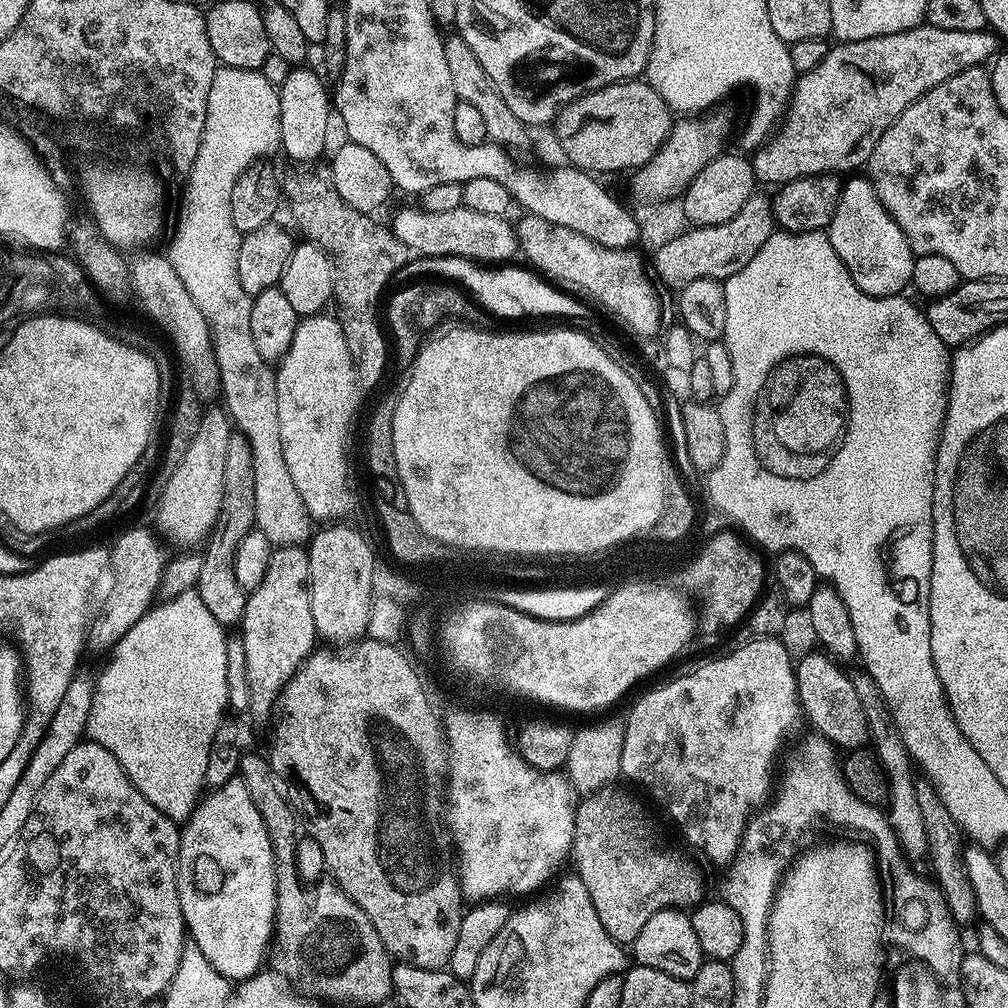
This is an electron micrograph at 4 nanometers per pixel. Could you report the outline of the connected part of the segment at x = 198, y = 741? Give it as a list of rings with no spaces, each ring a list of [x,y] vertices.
[[[196,591],[182,593],[172,601],[149,608],[142,619],[134,622],[111,649],[113,660],[94,680],[87,739],[98,746],[106,746],[142,795],[162,810],[162,814],[177,822],[190,819],[202,799],[206,788],[206,757],[210,755],[214,734],[225,719],[224,708],[229,707],[226,690],[229,637],[224,636],[224,632],[225,625],[210,614],[206,602],[202,602]]]

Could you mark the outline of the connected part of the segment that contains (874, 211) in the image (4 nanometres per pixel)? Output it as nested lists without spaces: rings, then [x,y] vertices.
[[[856,174],[843,181],[840,201],[826,235],[830,238],[830,246],[834,246],[834,254],[842,258],[854,282],[866,294],[898,296],[905,291],[904,287],[907,289],[911,285],[914,270],[912,247],[898,222],[894,222],[886,206],[882,206],[872,181],[863,175]]]

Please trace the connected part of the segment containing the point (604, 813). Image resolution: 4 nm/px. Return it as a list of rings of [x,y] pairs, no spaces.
[[[602,787],[596,792],[589,792],[577,803],[570,860],[573,865],[576,863],[575,875],[579,876],[582,886],[586,886],[590,902],[594,902],[594,910],[598,910],[598,919],[602,921],[602,926],[606,926],[606,934],[628,946],[634,938],[638,938],[638,930],[642,930],[642,926],[646,926],[646,921],[654,918],[658,910],[691,910],[697,904],[704,903],[706,893],[703,870],[690,857],[683,856],[660,837],[642,801],[635,800],[626,789],[614,787]]]

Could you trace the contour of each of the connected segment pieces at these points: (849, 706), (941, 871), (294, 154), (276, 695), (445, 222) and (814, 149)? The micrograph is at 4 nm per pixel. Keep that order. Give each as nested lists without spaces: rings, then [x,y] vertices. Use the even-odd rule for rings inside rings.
[[[816,652],[801,660],[799,657],[795,665],[796,690],[803,715],[808,715],[809,722],[816,727],[813,729],[837,749],[863,749],[869,743],[868,723],[866,713],[862,711],[862,702],[858,702],[858,693],[852,685],[852,677],[839,668],[841,665],[833,657]]]
[[[920,778],[916,781],[916,793],[918,794],[918,806],[922,813],[922,822],[926,829],[926,846],[928,847],[927,863],[932,863],[931,875],[934,882],[940,887],[940,892],[946,898],[946,906],[957,924],[967,926],[975,925],[978,920],[976,911],[976,899],[974,898],[974,882],[970,882],[970,874],[966,872],[964,850],[966,837],[964,831],[954,822],[950,810],[938,798],[936,789],[928,780]]]
[[[296,66],[278,86],[280,94],[280,146],[283,155],[292,160],[316,160],[324,152],[324,143],[328,140],[328,108],[330,112],[330,92],[324,89],[325,81],[319,71],[311,72],[308,66]]]
[[[307,547],[276,548],[270,558],[270,566],[266,566],[266,578],[262,578],[256,589],[248,593],[244,619],[238,628],[244,631],[242,639],[246,646],[246,682],[250,686],[247,711],[252,712],[253,721],[273,715],[292,675],[304,665],[317,647],[318,637],[310,606],[312,594],[308,586],[309,574]]]
[[[423,207],[404,208],[393,220],[390,220],[390,227],[399,240],[407,246],[409,253],[420,256],[464,256],[468,260],[475,262],[488,262],[486,260],[496,260],[492,262],[511,261],[512,255],[517,255],[518,245],[516,243],[516,229],[503,216],[494,214],[478,214],[474,210],[466,207],[458,207],[454,210],[442,210],[441,212],[425,212]]]
[[[927,22],[921,24],[919,28],[911,28],[898,34],[886,34],[878,38],[845,40],[843,42],[833,43],[828,49],[826,58],[822,58],[822,62],[818,62],[818,66],[814,66],[814,70],[801,72],[797,75],[796,83],[792,86],[792,96],[788,99],[787,107],[782,113],[782,119],[779,121],[778,127],[757,147],[761,148],[757,150],[756,156],[753,155],[751,157],[752,169],[754,170],[757,181],[761,185],[773,184],[773,186],[779,186],[794,182],[798,178],[806,178],[807,176],[852,174],[857,170],[863,169],[867,165],[868,159],[874,154],[874,146],[878,146],[878,138],[882,138],[882,134],[886,134],[886,130],[890,130],[890,126],[894,126],[894,122],[914,101],[922,98],[922,94],[934,90],[934,86],[946,82],[946,78],[954,78],[954,74],[962,74],[962,70],[970,70],[971,68],[979,68],[987,65],[997,55],[998,47],[996,48],[996,44],[998,45],[998,37],[991,30],[985,30],[983,32],[979,32],[978,30],[942,30]]]

